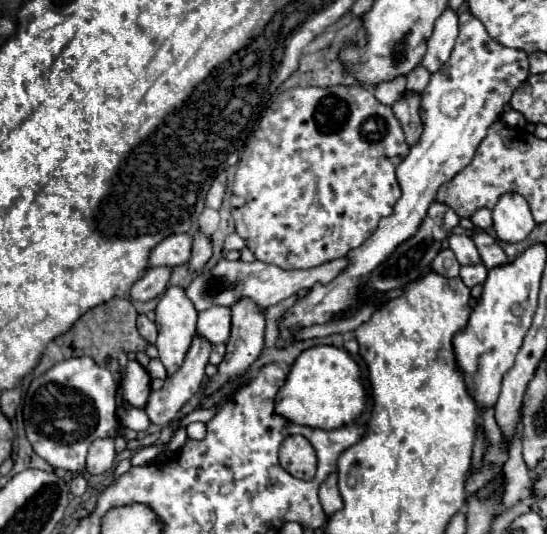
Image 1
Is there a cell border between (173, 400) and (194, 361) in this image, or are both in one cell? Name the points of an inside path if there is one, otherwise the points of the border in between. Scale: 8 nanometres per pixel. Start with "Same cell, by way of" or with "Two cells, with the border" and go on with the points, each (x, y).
Same cell, by way of (186, 382)

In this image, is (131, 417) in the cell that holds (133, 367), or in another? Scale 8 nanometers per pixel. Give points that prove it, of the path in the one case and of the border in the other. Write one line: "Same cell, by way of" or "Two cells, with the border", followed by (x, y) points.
Two cells, with the border (120, 395), (124, 398), (124, 403), (134, 406), (135, 408), (144, 409)

